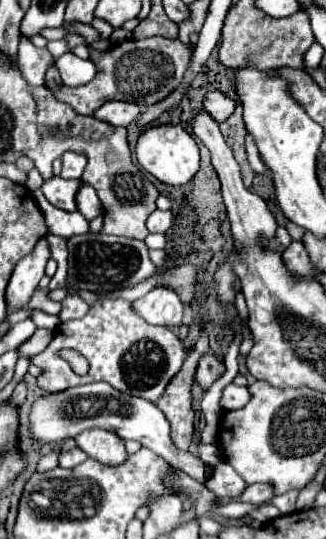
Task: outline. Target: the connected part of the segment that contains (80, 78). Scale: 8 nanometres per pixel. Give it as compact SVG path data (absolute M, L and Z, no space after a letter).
M63 54L57 60L57 68L65 86L81 86L95 76L95 64L91 60L81 60L75 54Z

